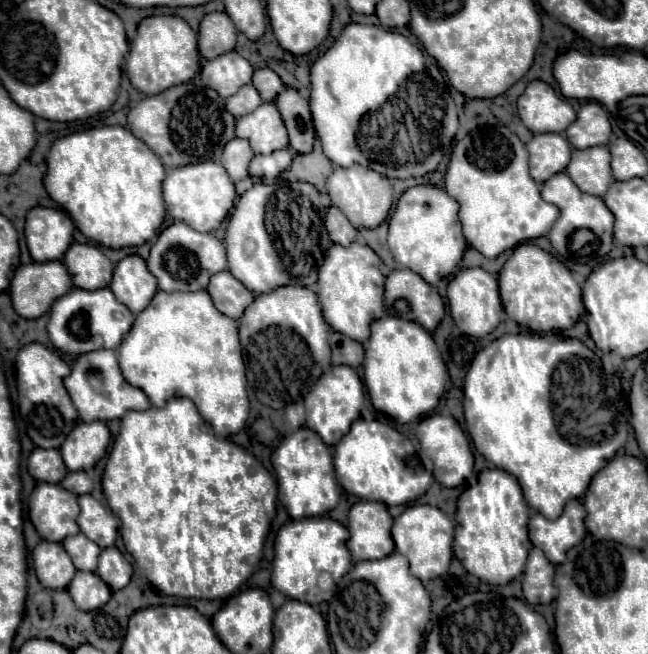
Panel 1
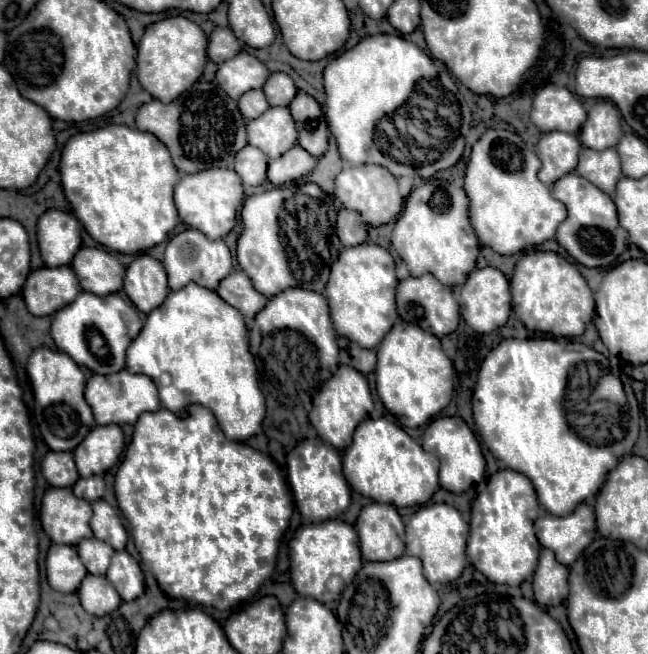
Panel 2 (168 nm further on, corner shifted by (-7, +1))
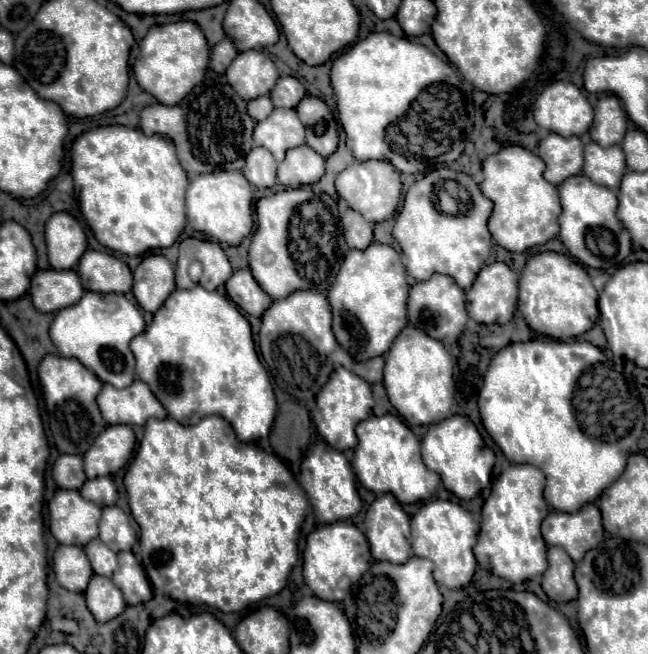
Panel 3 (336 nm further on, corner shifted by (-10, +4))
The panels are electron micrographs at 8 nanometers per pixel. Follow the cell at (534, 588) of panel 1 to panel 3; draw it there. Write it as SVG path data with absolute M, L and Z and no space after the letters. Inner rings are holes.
M562 547L548 549L548 571L542 575L542 589L556 603L572 601L578 595L574 581L574 561Z

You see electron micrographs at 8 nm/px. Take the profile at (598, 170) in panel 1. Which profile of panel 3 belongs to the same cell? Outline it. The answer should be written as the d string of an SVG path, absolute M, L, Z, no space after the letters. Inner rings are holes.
M590 141L584 147L584 175L608 189L618 189L620 179L626 173L624 151L620 145L600 147L596 141Z

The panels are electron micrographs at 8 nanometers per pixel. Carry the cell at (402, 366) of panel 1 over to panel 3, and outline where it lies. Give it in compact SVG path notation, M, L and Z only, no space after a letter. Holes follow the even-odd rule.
M406 327L392 343L386 355L384 387L392 407L410 427L432 425L446 419L454 403L454 363L446 347L416 327Z

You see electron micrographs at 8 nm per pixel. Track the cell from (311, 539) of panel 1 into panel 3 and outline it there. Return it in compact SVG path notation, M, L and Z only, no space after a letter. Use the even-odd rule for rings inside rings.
M348 521L330 523L330 525L318 527L316 531L312 531L308 535L306 549L302 553L302 561L304 561L304 581L314 591L314 595L320 595L320 599L336 601L334 589L338 585L338 579L348 577L352 583L356 583L360 579L360 575L364 575L364 571L368 571L370 545L368 545L368 539L364 537L364 533L356 525L352 525Z

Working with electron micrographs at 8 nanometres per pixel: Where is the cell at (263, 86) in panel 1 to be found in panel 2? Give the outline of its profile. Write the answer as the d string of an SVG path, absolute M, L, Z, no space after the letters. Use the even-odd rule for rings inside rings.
M273 72L267 78L267 82L263 86L263 92L265 92L267 102L271 106L287 106L293 100L293 96L297 94L297 88L295 88L295 84L293 84L289 74Z

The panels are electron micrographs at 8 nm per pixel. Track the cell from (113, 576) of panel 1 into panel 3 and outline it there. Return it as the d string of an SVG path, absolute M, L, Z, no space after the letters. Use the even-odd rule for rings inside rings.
M126 551L126 553L118 553L120 559L120 567L116 569L116 573L112 575L112 581L116 583L116 587L120 587L124 599L128 605L140 605L152 599L152 585L142 569L142 565L138 563L138 559Z

